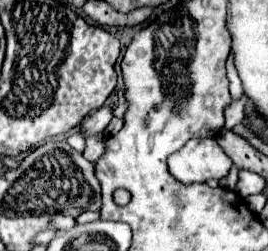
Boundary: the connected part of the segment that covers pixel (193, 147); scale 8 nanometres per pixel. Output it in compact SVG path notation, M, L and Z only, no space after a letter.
M215 137L189 139L185 147L171 155L169 173L183 185L205 183L207 179L227 177L233 161L219 147Z

